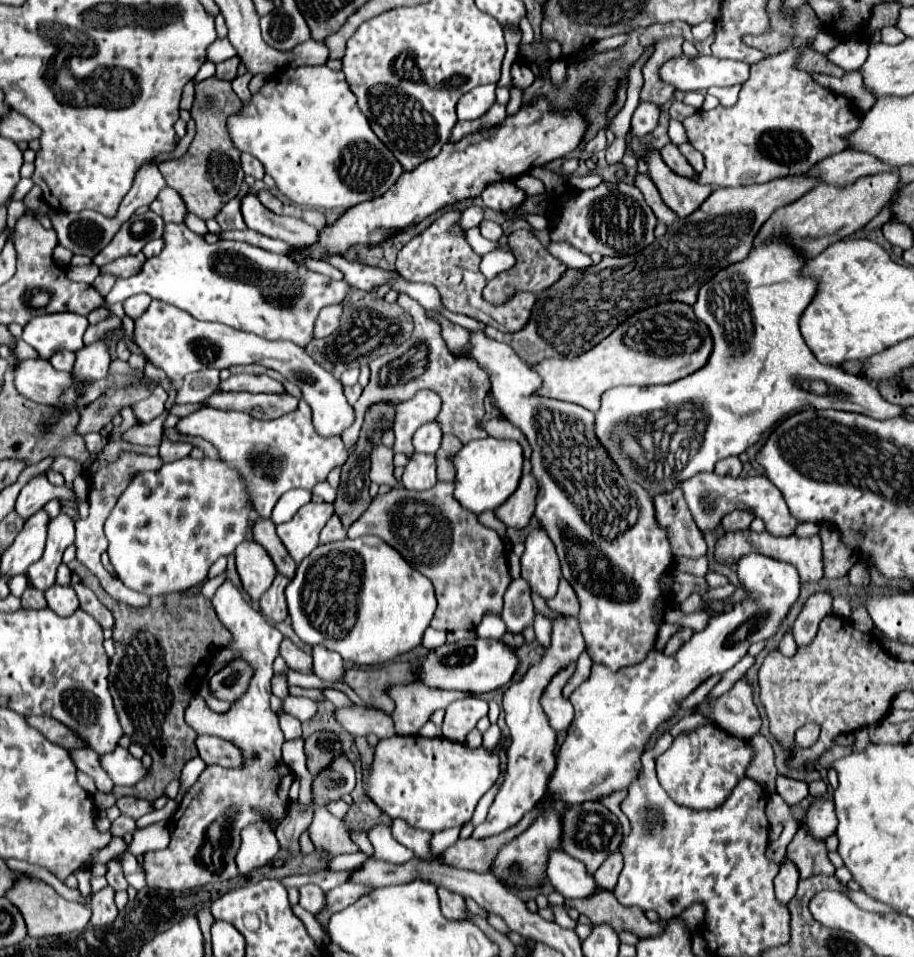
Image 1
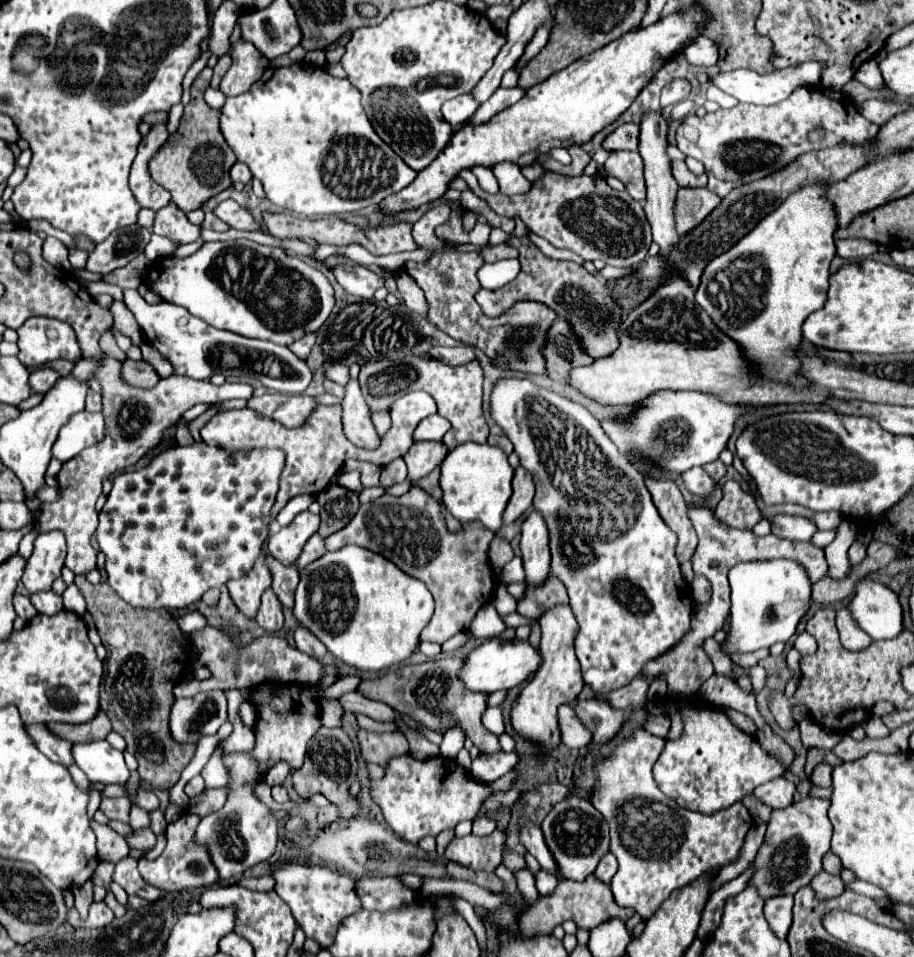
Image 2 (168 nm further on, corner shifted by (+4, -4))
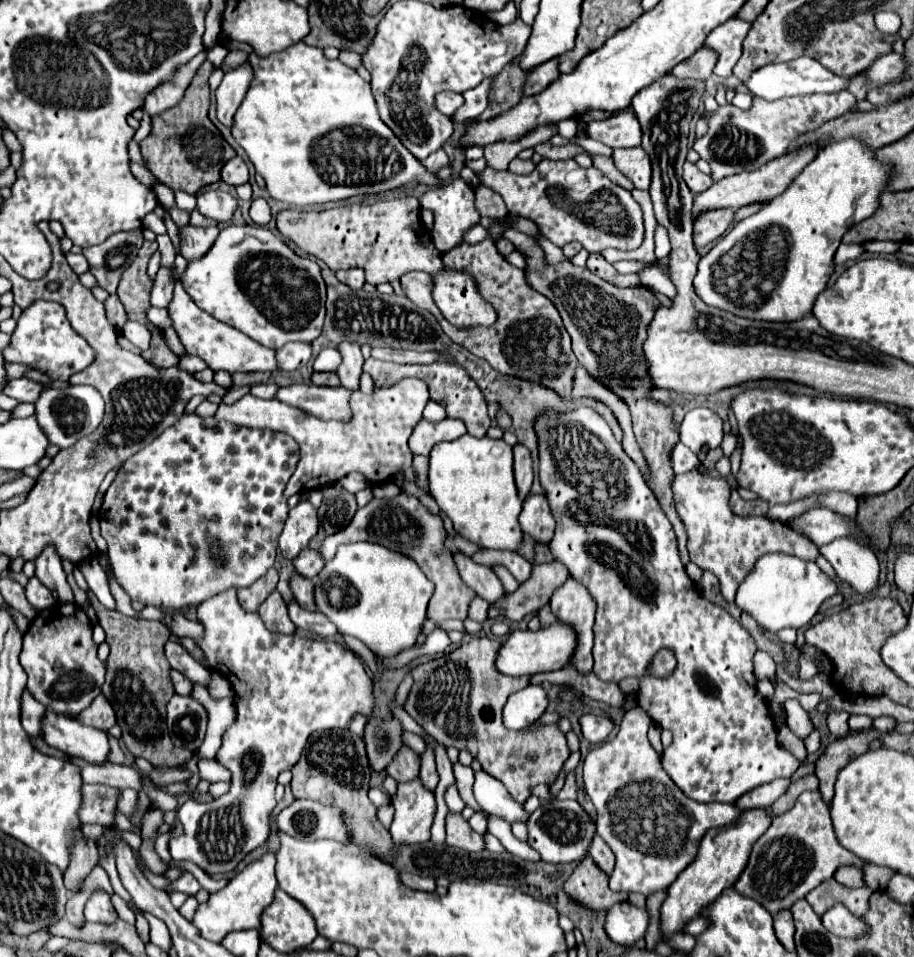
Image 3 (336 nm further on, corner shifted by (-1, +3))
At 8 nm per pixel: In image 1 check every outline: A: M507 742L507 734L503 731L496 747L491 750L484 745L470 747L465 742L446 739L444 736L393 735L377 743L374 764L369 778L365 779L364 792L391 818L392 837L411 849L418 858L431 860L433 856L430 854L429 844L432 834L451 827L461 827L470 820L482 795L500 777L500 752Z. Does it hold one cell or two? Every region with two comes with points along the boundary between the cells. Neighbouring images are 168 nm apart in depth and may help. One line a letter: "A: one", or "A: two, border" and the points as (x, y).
A: two, border (391, 820), (395, 817), (400, 817), (408, 824), (428, 831), (431, 834)

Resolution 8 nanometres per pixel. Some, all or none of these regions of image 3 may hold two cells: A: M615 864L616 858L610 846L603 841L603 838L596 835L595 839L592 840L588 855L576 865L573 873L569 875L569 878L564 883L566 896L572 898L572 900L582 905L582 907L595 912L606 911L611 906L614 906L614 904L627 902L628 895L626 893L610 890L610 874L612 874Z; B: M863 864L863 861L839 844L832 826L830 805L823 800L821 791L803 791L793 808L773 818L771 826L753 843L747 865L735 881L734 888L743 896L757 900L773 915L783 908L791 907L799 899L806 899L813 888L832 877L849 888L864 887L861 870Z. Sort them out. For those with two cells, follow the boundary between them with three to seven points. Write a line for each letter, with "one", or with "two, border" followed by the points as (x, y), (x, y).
A: two, border (588, 854), (598, 865), (609, 875)
B: two, border (860, 867), (853, 864), (843, 864), (834, 873), (834, 876)

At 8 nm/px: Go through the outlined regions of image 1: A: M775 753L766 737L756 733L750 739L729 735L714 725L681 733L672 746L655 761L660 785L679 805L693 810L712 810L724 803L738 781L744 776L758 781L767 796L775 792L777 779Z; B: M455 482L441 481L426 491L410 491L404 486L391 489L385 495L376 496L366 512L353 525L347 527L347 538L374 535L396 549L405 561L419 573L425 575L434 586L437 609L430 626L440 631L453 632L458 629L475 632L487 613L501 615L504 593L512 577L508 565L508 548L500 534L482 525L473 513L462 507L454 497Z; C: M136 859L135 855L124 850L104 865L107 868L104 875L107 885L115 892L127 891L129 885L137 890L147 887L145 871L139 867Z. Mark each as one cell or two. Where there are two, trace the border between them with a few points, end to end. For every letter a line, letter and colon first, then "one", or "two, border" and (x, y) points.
A: two, border (747, 740), (752, 750), (752, 757), (746, 768), (745, 775)
B: one
C: two, border (126, 851), (120, 857), (120, 864), (123, 876), (130, 884)

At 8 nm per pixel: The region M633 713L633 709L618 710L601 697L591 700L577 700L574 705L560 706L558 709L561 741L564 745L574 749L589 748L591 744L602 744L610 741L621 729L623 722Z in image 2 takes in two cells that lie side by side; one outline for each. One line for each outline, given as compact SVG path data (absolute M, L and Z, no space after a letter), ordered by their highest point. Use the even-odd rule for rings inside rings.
M601 697L577 700L574 708L578 718L592 733L591 744L602 744L613 739L623 722L633 713L633 709L622 711L610 707L607 700Z
M574 705L560 706L558 709L561 741L564 745L574 749L589 748L592 733L585 723L576 715Z

